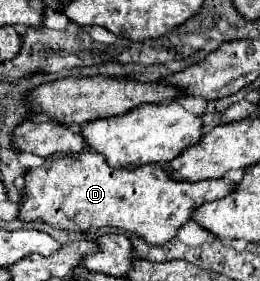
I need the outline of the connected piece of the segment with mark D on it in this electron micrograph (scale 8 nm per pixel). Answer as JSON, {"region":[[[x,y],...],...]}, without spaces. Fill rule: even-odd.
{"region":[[[86,150],[80,154],[54,154],[40,168],[26,170],[24,196],[18,220],[44,220],[62,230],[96,230],[102,226],[120,228],[144,238],[148,244],[164,244],[172,240],[182,224],[202,202],[224,198],[234,182],[224,178],[204,182],[174,182],[156,164],[134,170],[108,168],[104,156]]]}

